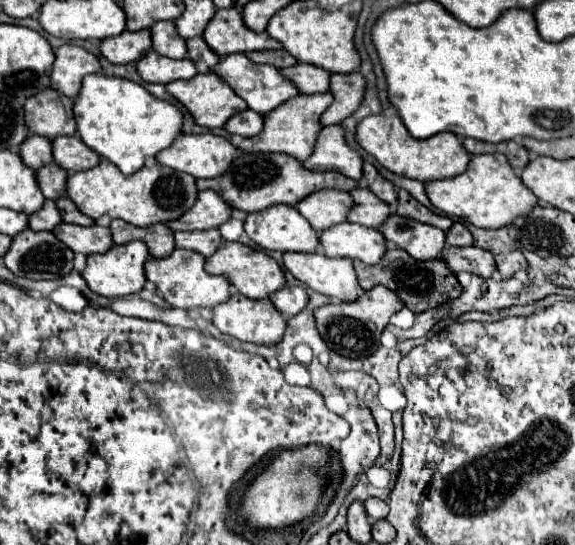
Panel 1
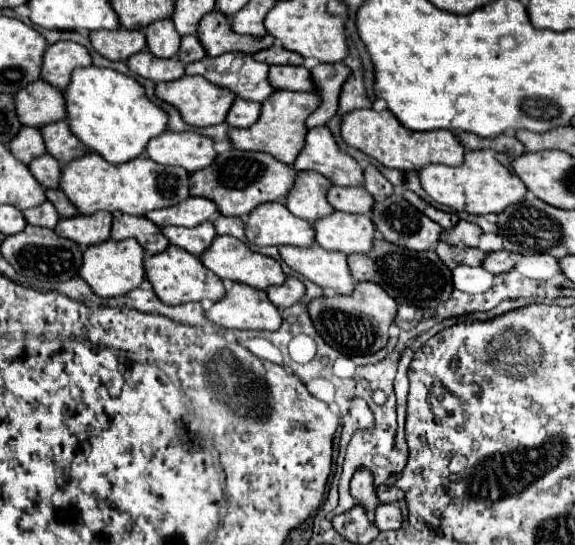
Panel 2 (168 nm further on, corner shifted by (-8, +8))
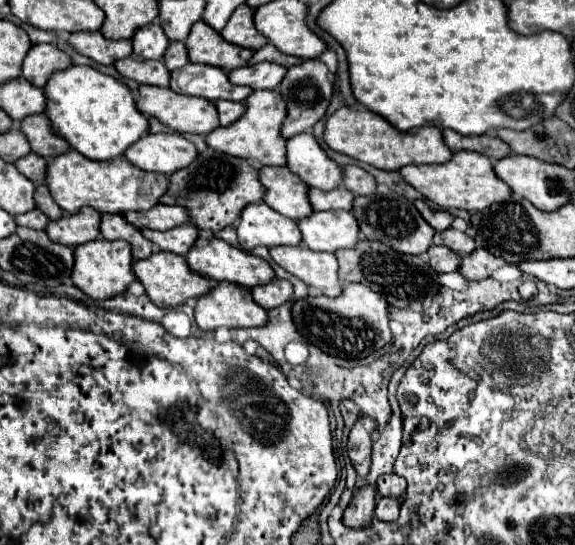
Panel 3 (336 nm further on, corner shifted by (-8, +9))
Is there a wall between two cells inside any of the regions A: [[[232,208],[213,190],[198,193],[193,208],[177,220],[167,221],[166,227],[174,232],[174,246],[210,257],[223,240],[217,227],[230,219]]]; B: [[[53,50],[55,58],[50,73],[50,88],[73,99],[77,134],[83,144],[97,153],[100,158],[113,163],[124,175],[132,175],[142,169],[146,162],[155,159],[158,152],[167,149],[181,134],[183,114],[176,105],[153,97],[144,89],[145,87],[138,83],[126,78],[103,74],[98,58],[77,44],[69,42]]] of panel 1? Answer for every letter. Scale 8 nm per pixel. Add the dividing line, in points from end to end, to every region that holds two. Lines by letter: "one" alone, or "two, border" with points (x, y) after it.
A: two, border (216, 228), (178, 230), (174, 232)
B: two, border (101, 71), (89, 73), (81, 80), (79, 91), (73, 100)

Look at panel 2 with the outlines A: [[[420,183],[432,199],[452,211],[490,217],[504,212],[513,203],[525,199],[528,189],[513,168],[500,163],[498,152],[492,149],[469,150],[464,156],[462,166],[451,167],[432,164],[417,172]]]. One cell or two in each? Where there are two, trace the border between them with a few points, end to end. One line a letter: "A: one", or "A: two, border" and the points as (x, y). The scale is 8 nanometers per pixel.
A: one

